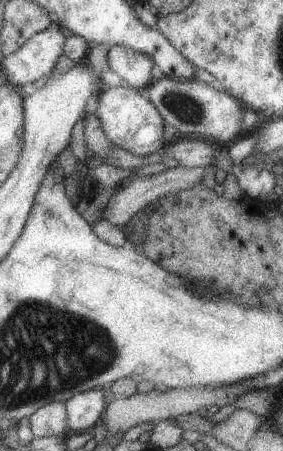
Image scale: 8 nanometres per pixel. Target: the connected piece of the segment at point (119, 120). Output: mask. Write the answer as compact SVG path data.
M118 81L112 82L98 95L99 105L95 114L101 120L103 130L111 143L124 150L129 150L135 156L158 155L163 151L166 141L163 139L165 120L155 104L139 94L133 87Z

